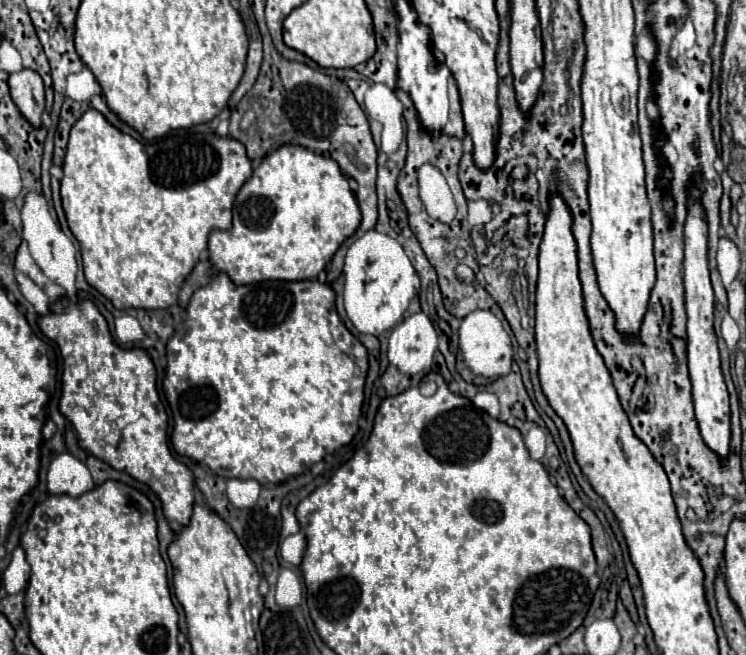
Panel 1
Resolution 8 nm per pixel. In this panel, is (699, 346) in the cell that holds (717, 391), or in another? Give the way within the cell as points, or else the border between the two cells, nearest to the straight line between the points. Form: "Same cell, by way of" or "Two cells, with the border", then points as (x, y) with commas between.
Same cell, by way of (710, 380)

